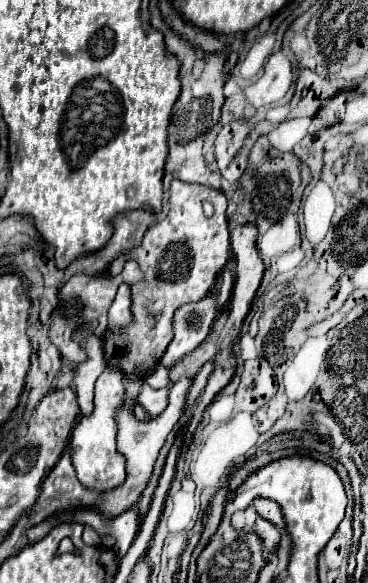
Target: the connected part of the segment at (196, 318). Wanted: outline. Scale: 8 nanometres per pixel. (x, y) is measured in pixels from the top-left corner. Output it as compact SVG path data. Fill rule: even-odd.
M223 270L219 292L209 292L199 302L189 302L175 310L173 316L175 338L167 346L163 358L165 368L171 368L185 354L191 354L209 336L217 312L227 304L231 296L231 288L233 288L233 274L231 270Z

